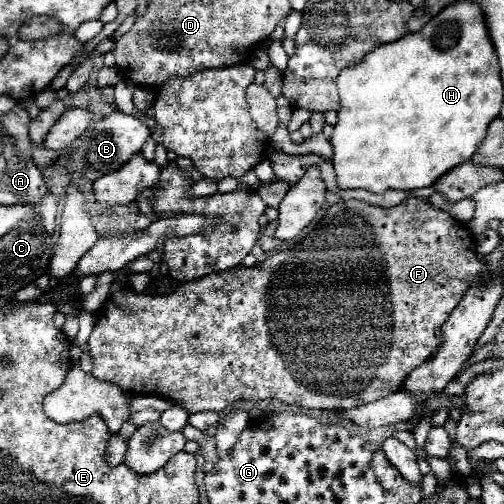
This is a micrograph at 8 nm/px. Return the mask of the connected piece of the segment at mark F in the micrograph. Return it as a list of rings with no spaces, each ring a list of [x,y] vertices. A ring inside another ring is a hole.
[[[409,198],[393,208],[377,208],[363,200],[341,200],[329,206],[327,214],[319,222],[319,226],[301,242],[293,244],[289,250],[277,252],[261,266],[245,268],[235,266],[225,272],[207,274],[201,280],[183,282],[175,292],[159,296],[135,292],[131,288],[121,288],[111,294],[101,310],[97,312],[97,322],[89,338],[89,354],[93,358],[93,376],[105,382],[113,382],[121,390],[133,394],[155,394],[173,402],[181,402],[189,414],[195,412],[223,412],[235,400],[281,400],[283,404],[295,404],[301,408],[321,408],[321,410],[345,410],[367,404],[371,400],[385,398],[395,392],[407,378],[411,370],[423,364],[441,342],[441,326],[457,306],[465,290],[483,278],[487,278],[491,270],[477,258],[475,238],[467,230],[465,224],[457,222],[443,210],[433,208],[427,198]]]

